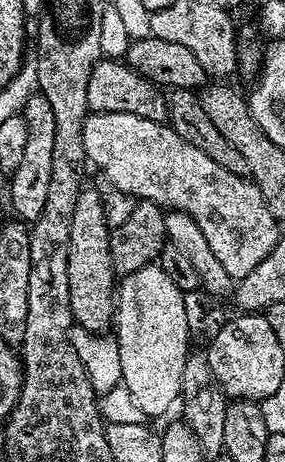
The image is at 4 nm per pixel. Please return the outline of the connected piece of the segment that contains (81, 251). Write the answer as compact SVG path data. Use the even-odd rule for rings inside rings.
M83 187L76 198L76 210L72 210L68 242L68 294L74 324L93 333L105 333L116 316L116 273L110 253L111 231L110 223L104 218L104 206L97 187Z

